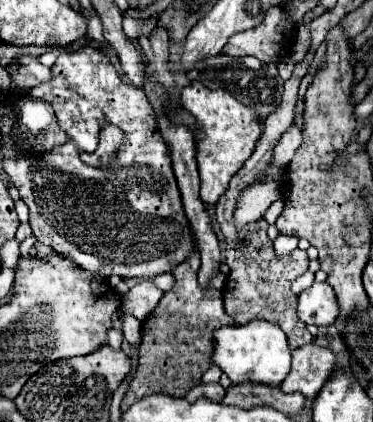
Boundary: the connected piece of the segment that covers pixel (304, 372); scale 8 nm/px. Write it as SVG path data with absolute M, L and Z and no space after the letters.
M305 345L293 349L293 365L285 381L281 383L283 393L299 391L309 399L315 399L325 381L335 371L335 355L319 345Z

